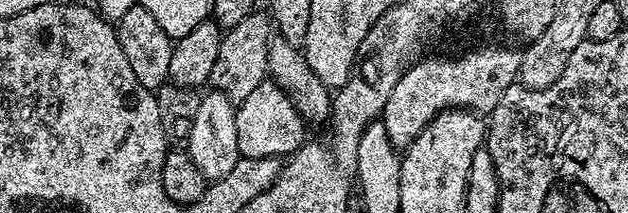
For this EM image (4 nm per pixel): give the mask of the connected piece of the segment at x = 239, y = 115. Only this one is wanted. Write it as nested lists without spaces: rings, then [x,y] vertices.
[[[267,80],[256,84],[256,88],[244,96],[244,100],[237,103],[234,119],[236,120],[236,144],[238,152],[244,158],[282,158],[283,156],[293,155],[294,151],[302,145],[304,135],[304,123],[302,117],[296,112],[292,100],[283,92],[272,80]]]

